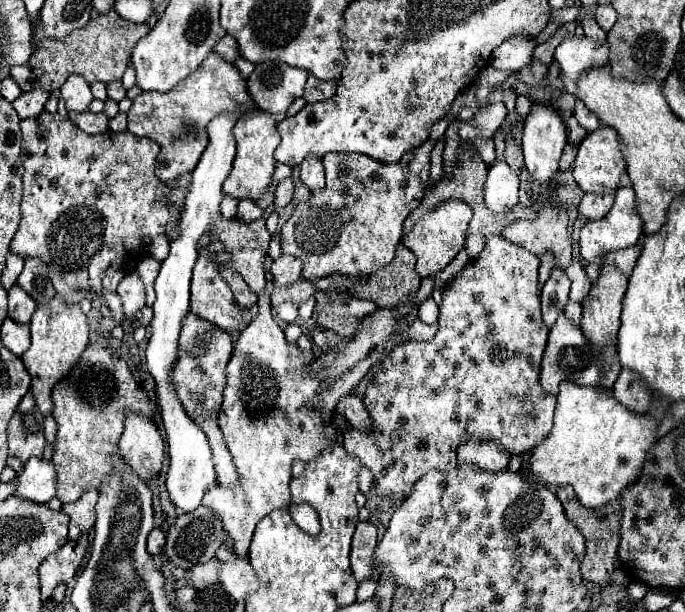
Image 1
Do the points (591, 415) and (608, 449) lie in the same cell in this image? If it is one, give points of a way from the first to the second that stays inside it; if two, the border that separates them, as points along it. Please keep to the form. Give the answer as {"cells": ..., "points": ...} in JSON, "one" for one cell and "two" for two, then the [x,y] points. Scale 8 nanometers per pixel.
{"cells":"one","points":[[598,443]]}

